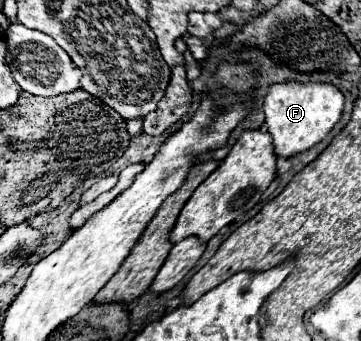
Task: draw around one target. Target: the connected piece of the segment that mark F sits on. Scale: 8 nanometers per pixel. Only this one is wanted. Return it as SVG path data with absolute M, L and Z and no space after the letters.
M278 83L268 89L264 115L268 133L274 139L278 157L292 157L320 143L340 121L344 113L344 95L328 83Z

